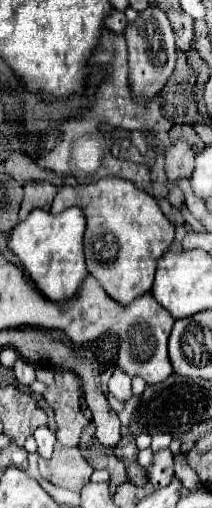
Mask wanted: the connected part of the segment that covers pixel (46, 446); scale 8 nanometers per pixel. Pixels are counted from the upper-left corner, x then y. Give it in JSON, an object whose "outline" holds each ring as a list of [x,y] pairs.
{"outline":[[[45,425],[45,427],[39,427],[33,437],[35,437],[37,447],[39,447],[37,453],[43,455],[43,457],[49,457],[51,451],[53,451],[53,445],[55,445],[55,431]]]}

